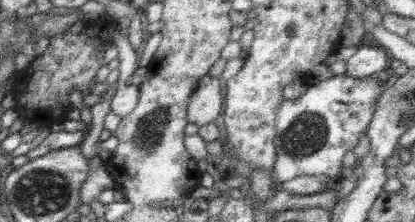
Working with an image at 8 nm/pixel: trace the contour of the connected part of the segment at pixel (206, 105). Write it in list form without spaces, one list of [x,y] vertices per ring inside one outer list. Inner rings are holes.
[[[207,75],[201,77],[187,102],[186,121],[197,127],[213,123],[221,111],[221,103],[223,96],[219,79]]]

